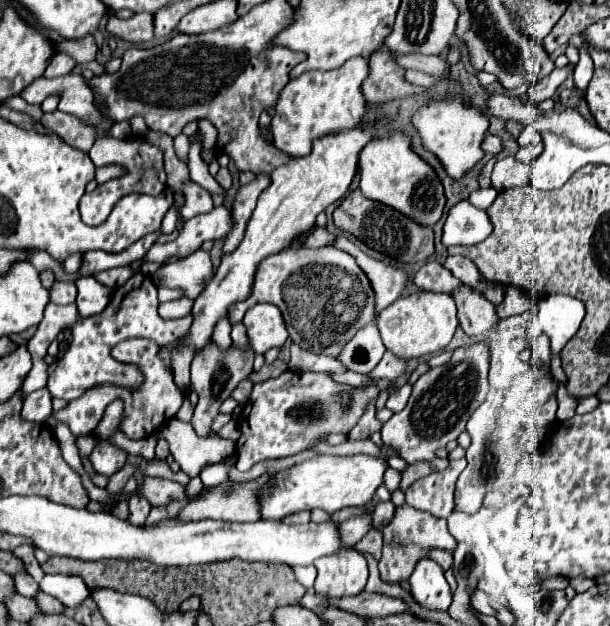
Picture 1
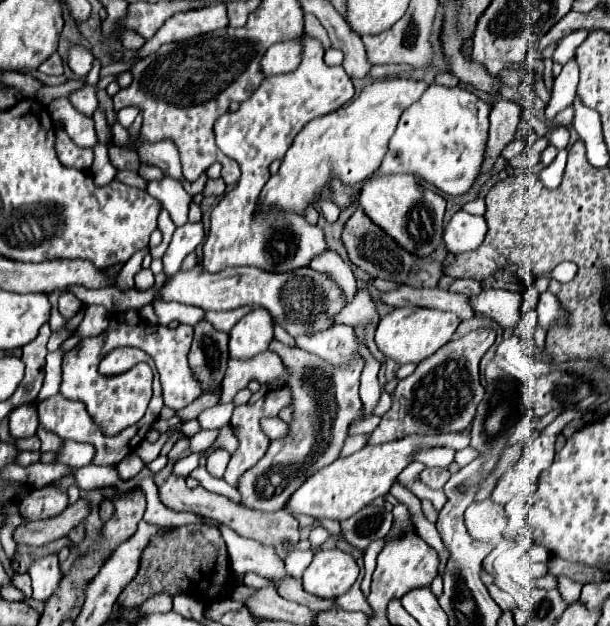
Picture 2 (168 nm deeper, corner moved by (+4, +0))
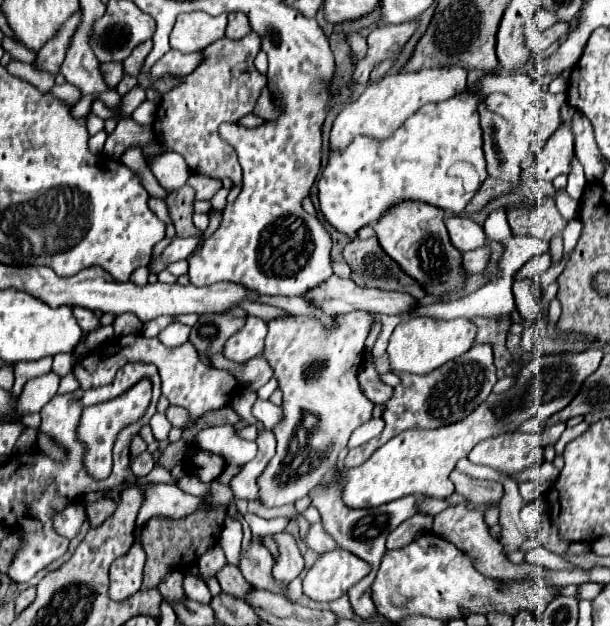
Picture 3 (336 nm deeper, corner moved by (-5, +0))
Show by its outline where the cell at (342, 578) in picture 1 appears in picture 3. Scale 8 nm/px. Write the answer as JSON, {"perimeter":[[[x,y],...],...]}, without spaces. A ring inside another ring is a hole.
{"perimeter":[[[344,549],[322,553],[304,577],[304,595],[314,601],[334,601],[368,575],[368,563]]]}

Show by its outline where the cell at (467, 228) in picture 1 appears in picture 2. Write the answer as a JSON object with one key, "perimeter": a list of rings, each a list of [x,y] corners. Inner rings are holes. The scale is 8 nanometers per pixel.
{"perimeter":[[[457,211],[445,227],[443,243],[453,255],[457,255],[477,249],[483,243],[485,233],[487,223],[483,217],[469,215],[467,211]]]}

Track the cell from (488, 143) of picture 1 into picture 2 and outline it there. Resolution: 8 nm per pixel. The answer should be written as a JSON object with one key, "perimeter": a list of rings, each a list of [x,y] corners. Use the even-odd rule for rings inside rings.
{"perimeter":[[[514,139],[507,147],[505,147],[505,149],[503,149],[501,155],[506,158],[506,160],[510,160],[519,155],[524,150],[525,146],[525,141]]]}

